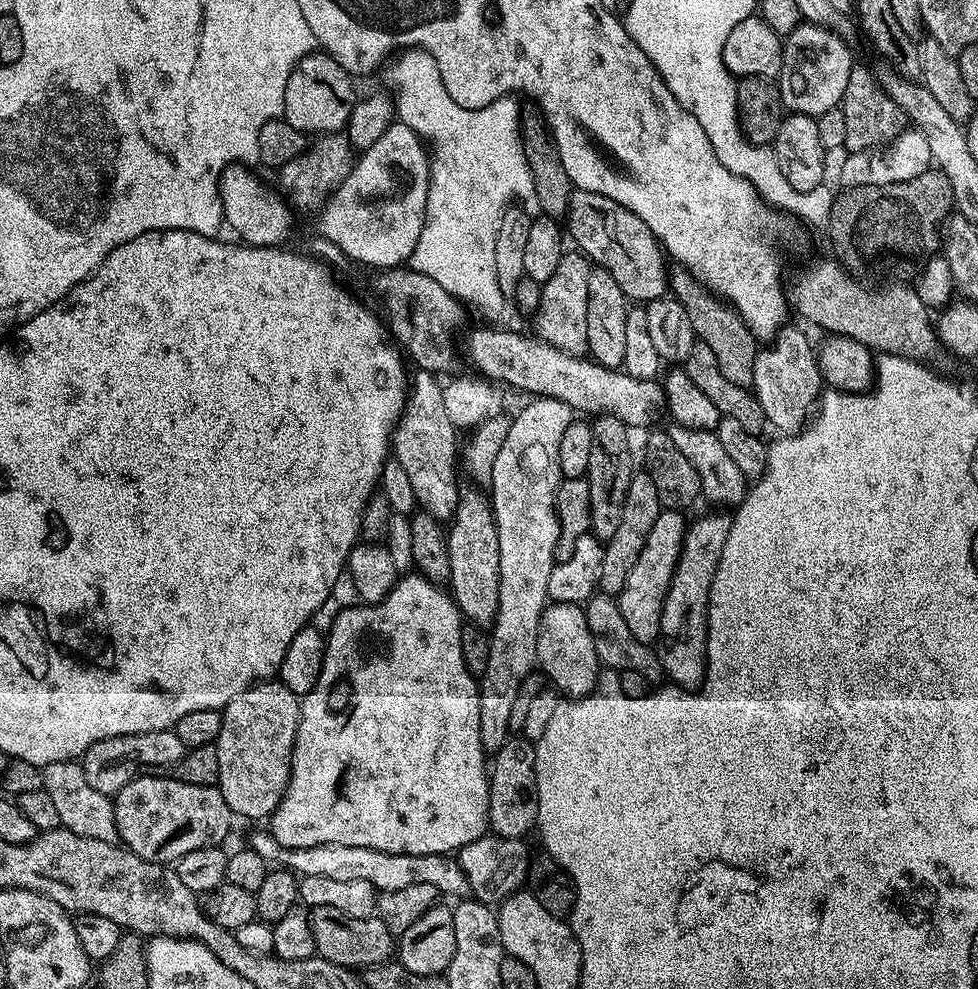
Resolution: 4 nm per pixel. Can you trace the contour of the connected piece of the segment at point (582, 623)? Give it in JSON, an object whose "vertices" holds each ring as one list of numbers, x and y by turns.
{"vertices":[[549,603,540,614,540,633,536,651,538,668,547,679,552,679,551,687,568,698,588,696,598,686,602,676,602,665,594,650,594,638,586,626,586,614,578,604]]}

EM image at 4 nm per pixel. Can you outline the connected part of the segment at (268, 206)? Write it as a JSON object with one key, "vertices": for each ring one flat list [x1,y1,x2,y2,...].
{"vertices":[[229,166,220,176,220,201,227,227,232,227,243,243,254,248,283,245,294,217,293,209,275,191,272,193,270,189,263,188,259,178,248,171,252,170,244,166]]}

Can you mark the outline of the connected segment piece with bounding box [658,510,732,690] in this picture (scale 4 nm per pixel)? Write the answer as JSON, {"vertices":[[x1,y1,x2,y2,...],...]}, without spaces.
{"vertices":[[712,510,709,516,700,516,696,521,687,525,680,557,674,570,674,578,668,587,668,593,662,606,660,619,660,638,658,641,658,655,660,667,665,677,669,676,671,683,677,688,696,690,704,683,708,670,708,599,710,586,714,582,714,574,718,570,718,562,722,558,722,546,726,546,726,534,730,534,732,525,731,515,724,510]]}

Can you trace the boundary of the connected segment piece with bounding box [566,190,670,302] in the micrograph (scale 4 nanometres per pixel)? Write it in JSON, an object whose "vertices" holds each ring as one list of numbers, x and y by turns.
{"vertices":[[573,191,569,198,566,213,566,232,577,249,593,265,605,268,610,274,614,274,614,282,622,286,629,301,647,302,659,300,665,295,670,284,670,276,664,272,665,255,651,230,630,210,618,206,618,202,610,202,602,194,593,192]]}

